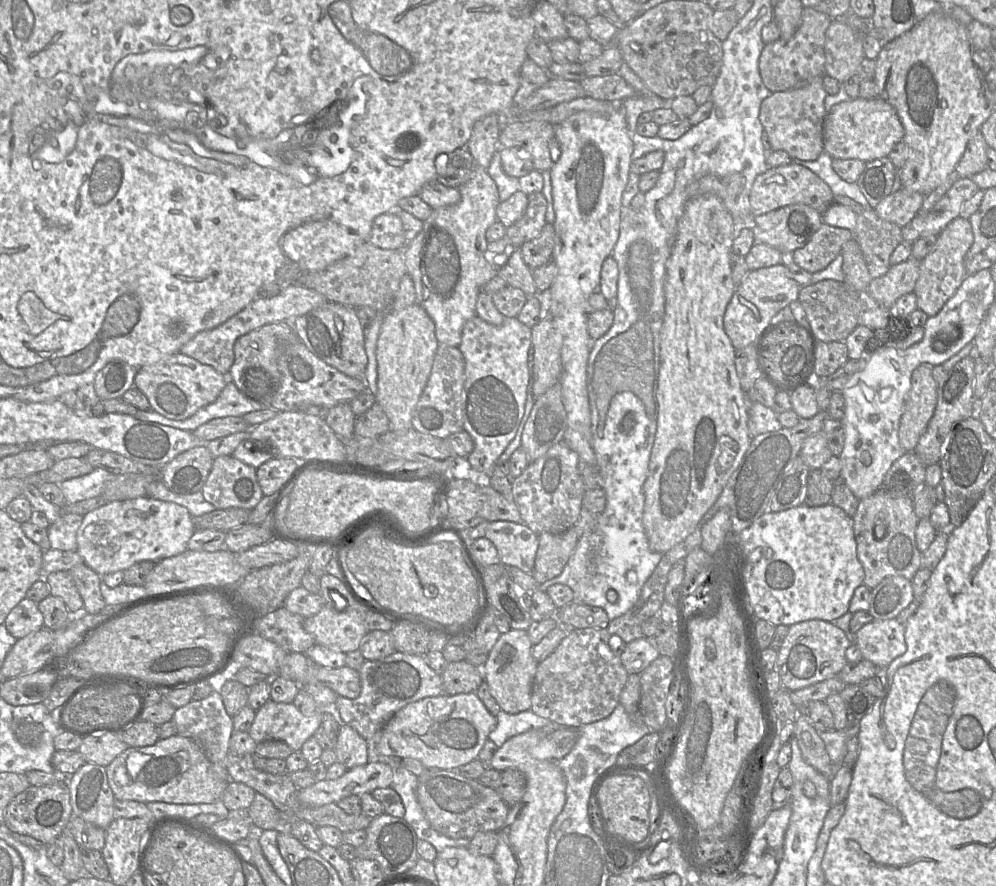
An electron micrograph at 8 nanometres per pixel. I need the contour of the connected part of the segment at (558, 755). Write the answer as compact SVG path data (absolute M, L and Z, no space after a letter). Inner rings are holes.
M577 727L559 728L531 748L530 754L539 760L558 761L572 750L578 738Z

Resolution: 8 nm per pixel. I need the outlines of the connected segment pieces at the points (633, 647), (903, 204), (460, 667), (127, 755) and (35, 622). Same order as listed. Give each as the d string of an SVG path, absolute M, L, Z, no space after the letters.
M642 637L626 644L620 659L628 674L640 674L659 656L654 637Z
M902 188L881 200L874 210L882 219L902 228L917 215L925 198L922 193Z
M466 660L450 662L442 674L443 693L456 695L476 692L483 681L482 668L476 667Z
M178 734L159 739L152 746L129 747L106 771L116 799L142 803L209 804L222 798L231 781L227 768L212 765L194 741Z
M26 597L8 613L4 625L18 640L44 627L44 619L37 603Z

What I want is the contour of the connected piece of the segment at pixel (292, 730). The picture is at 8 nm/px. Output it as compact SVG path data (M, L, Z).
M269 699L256 711L249 734L256 742L278 740L285 742L292 751L300 751L303 744L314 737L322 722L323 711L303 715L293 703Z

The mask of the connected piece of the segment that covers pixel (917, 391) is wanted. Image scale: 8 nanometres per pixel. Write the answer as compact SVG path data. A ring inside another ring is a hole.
M922 363L912 372L911 388L905 398L898 431L905 452L915 450L936 408L938 384L933 378L932 367Z

